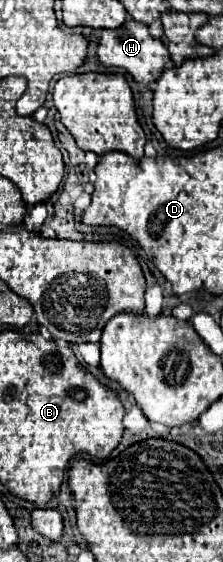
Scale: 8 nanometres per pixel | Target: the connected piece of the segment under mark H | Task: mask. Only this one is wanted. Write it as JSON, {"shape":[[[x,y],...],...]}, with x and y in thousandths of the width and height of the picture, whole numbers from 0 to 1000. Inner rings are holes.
{"shape":[[[570,32],[552,39],[552,46],[534,46],[534,50],[462,53],[435,96],[444,96],[444,107],[462,117],[561,121],[614,146],[641,146],[641,149],[677,149],[686,142],[704,142],[713,132],[731,128],[740,114],[767,107],[731,71],[686,68],[668,60],[659,46],[632,46],[632,39],[614,39],[596,32]]]}

